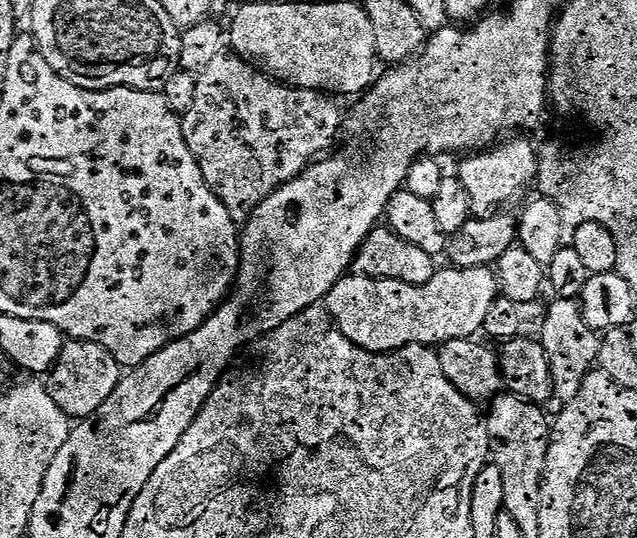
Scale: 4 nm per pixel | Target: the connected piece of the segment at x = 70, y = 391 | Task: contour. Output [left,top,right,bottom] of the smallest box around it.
[47,341,123,421]

